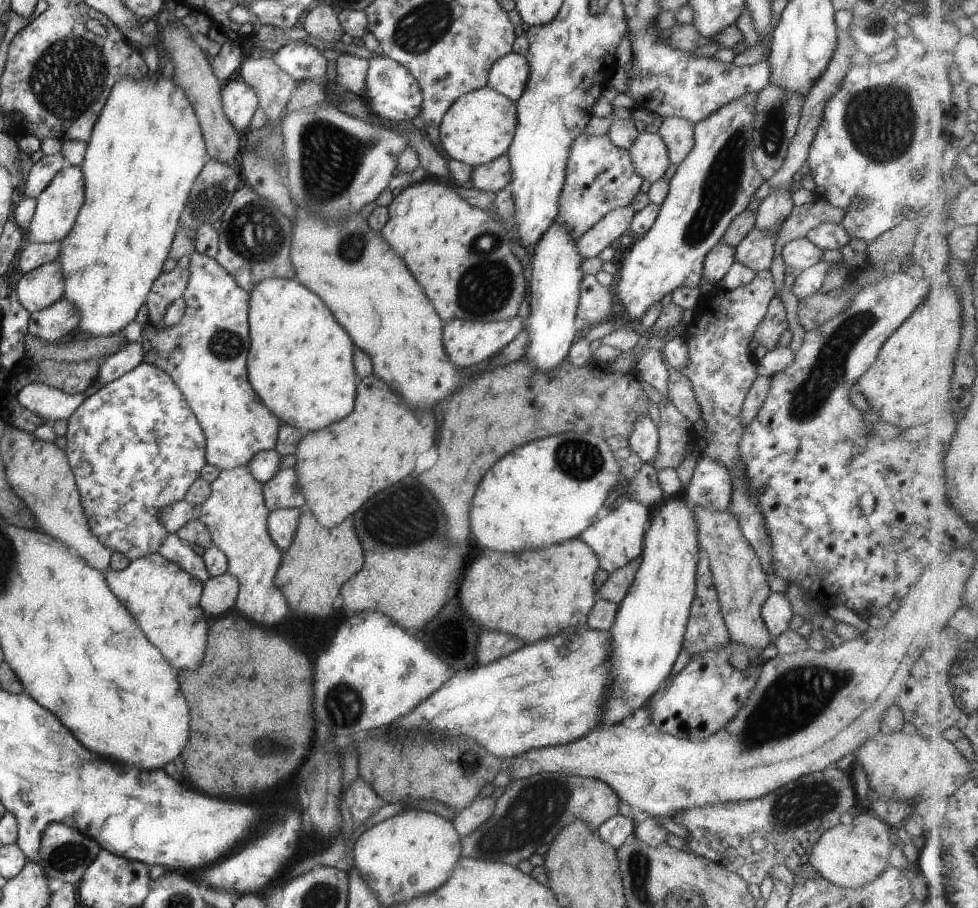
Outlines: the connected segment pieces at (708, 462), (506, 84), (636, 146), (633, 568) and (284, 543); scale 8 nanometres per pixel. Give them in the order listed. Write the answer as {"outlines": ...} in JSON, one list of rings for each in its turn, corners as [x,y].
{"outlines":[[[[701,454],[683,497],[692,507],[726,511],[731,504],[732,491],[730,471],[713,458]]],[[[512,51],[494,62],[487,85],[510,100],[517,101],[526,88],[530,71],[528,59]]],[[[642,128],[628,149],[637,173],[648,182],[656,182],[670,166],[666,143],[658,133],[646,133]]],[[[638,557],[613,573],[609,573],[606,582],[598,589],[597,596],[620,604],[624,600],[640,565],[641,557]]],[[[298,507],[273,510],[270,512],[267,525],[274,544],[286,552],[294,540],[302,509]]]]}

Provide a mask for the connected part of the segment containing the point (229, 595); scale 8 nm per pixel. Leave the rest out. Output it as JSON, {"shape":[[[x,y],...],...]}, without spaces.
{"shape":[[[228,572],[206,581],[200,606],[208,620],[234,610],[238,593],[239,580]]]}

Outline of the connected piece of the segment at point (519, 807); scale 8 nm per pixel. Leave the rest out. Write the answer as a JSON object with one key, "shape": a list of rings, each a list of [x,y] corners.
{"shape":[[[540,773],[523,779],[512,779],[505,786],[504,794],[497,798],[492,816],[462,838],[461,856],[503,862],[516,867],[543,844],[550,845],[566,825],[578,819],[586,821],[596,831],[605,820],[618,813],[620,802],[616,791],[609,784],[590,777]]]}

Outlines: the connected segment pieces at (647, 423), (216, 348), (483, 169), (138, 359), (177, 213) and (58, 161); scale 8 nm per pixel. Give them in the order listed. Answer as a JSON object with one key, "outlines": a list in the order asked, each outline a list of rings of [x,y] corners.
{"outlines":[[[[646,414],[635,421],[628,440],[628,451],[636,452],[644,463],[650,463],[657,453],[659,428],[654,425],[652,419]]],[[[194,250],[190,255],[189,268],[190,276],[187,282],[187,287],[184,293],[185,300],[185,313],[178,324],[171,327],[165,327],[164,330],[158,331],[153,327],[153,324],[148,324],[147,328],[144,328],[143,333],[148,334],[148,339],[151,342],[151,350],[156,350],[156,360],[154,364],[159,366],[162,370],[165,370],[176,383],[176,386],[182,391],[184,398],[190,403],[190,408],[194,411],[194,414],[199,420],[202,430],[206,437],[206,458],[207,462],[218,466],[222,469],[231,469],[240,465],[246,465],[250,462],[253,456],[256,456],[260,451],[272,450],[275,448],[279,428],[281,427],[281,420],[261,401],[261,398],[256,394],[251,382],[248,382],[247,371],[247,356],[250,348],[250,335],[249,335],[249,300],[251,294],[246,292],[241,286],[238,286],[234,277],[223,267],[218,264],[215,258],[200,254]]],[[[507,153],[483,165],[473,167],[471,182],[475,189],[497,193],[509,184],[511,164]]],[[[128,342],[124,348],[106,358],[99,368],[96,381],[100,384],[109,383],[136,368],[142,362],[142,358],[144,358],[142,342]]],[[[156,71],[152,76],[146,74],[146,76],[139,79],[134,77],[118,79],[118,82],[114,84],[110,91],[108,100],[92,129],[90,140],[87,142],[85,157],[81,164],[85,180],[85,201],[76,217],[72,230],[61,240],[61,249],[57,258],[65,278],[64,297],[77,306],[81,316],[79,326],[75,332],[78,336],[104,337],[113,335],[134,320],[139,308],[147,301],[148,293],[152,290],[154,281],[162,274],[162,265],[166,262],[167,255],[170,252],[183,208],[187,205],[190,189],[207,159],[206,143],[204,142],[195,108],[174,78],[167,78],[162,75],[162,72]]],[[[63,154],[43,155],[31,168],[25,190],[22,192],[26,197],[37,196],[52,182],[55,174],[66,165]]]]}

